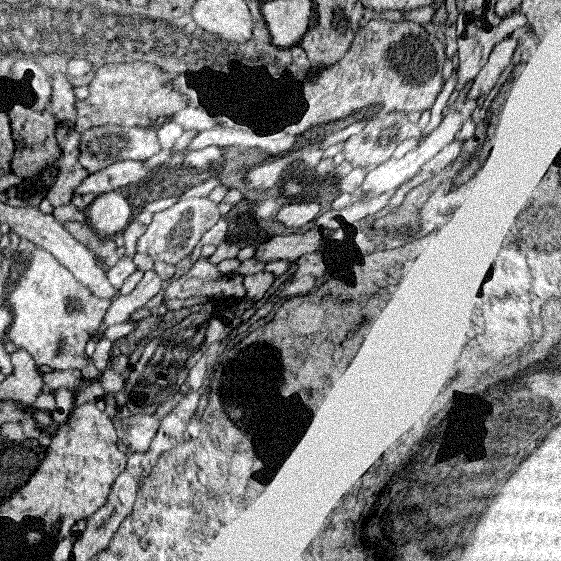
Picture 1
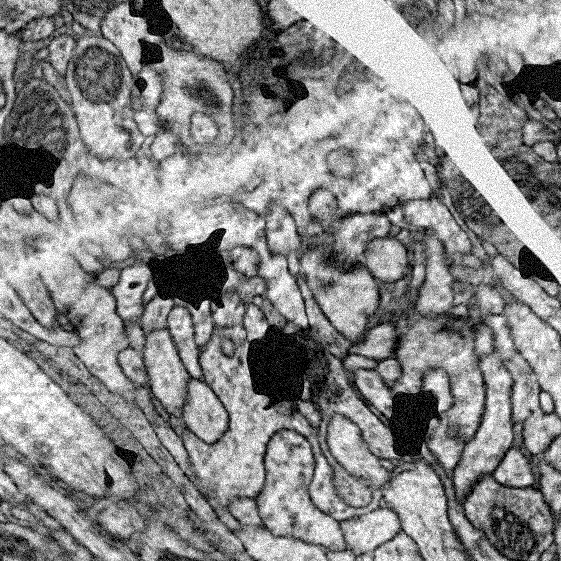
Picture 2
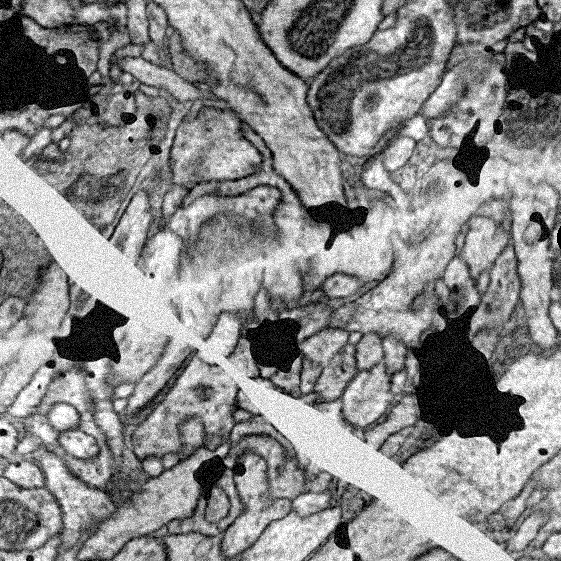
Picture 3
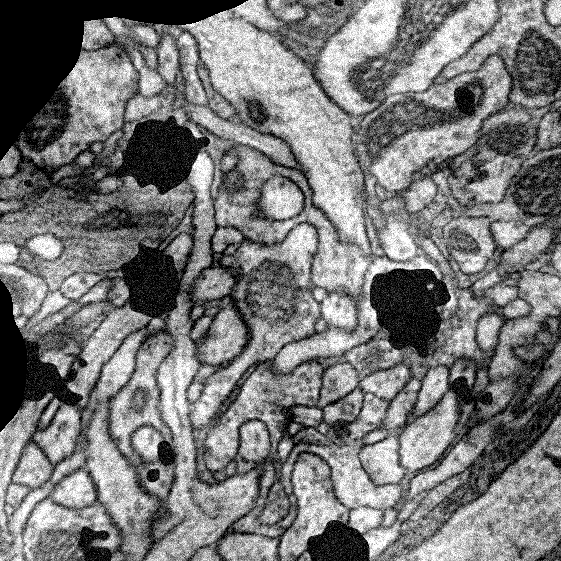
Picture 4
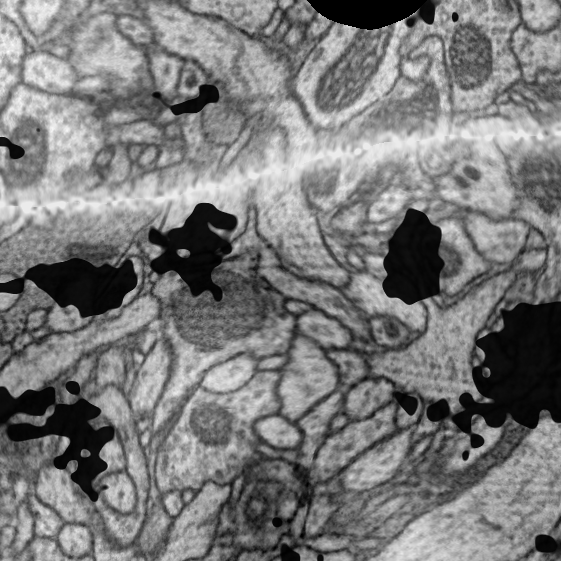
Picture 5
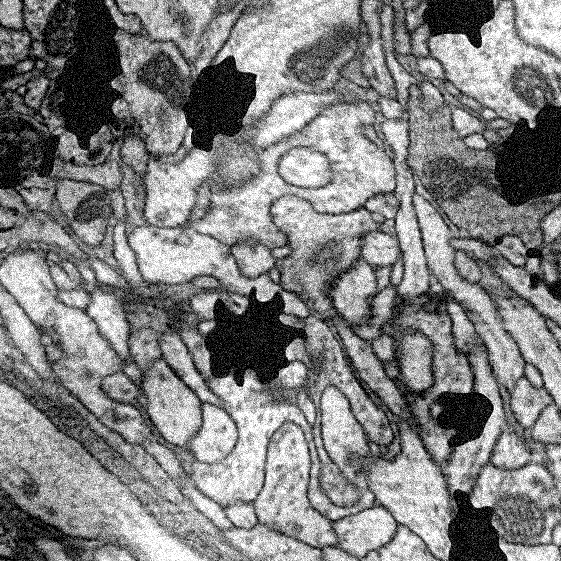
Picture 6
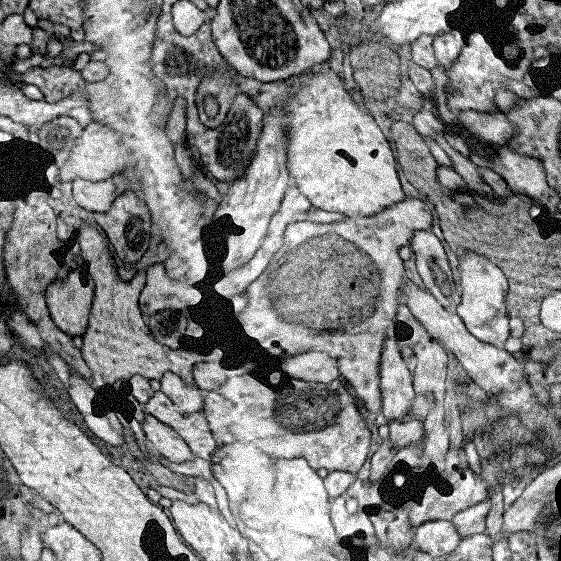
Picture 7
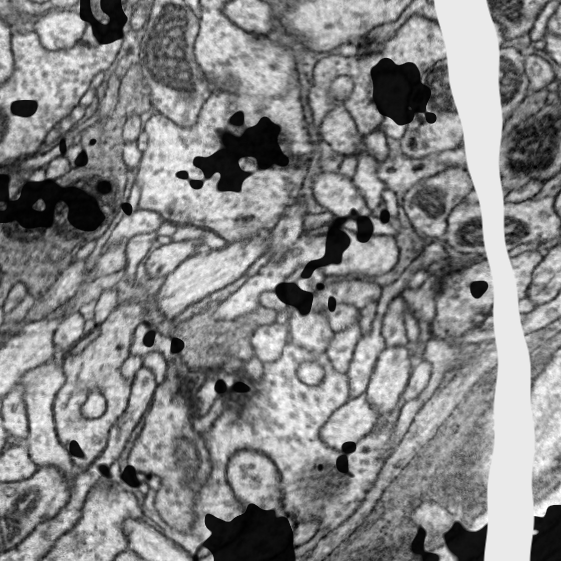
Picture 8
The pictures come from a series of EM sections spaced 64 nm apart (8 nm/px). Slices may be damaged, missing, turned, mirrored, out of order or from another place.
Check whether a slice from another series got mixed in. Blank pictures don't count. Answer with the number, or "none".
1

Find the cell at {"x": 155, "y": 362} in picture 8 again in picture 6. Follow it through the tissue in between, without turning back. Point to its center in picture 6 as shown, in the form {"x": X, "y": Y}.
{"x": 371, "y": 334}

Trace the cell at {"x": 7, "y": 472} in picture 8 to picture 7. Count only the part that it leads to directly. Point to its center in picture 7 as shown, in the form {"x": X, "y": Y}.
{"x": 435, "y": 538}

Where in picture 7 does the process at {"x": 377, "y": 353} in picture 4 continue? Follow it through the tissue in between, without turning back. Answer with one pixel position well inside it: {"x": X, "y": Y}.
{"x": 207, "y": 373}

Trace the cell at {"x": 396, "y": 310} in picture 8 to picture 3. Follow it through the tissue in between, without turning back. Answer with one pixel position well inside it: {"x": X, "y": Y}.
{"x": 394, "y": 351}

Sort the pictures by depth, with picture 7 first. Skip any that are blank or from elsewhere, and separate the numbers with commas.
7, 5, 3, 4, 6, 2, 8

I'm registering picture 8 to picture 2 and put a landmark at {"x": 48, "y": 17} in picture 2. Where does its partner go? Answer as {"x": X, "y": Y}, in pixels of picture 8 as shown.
{"x": 557, "y": 41}

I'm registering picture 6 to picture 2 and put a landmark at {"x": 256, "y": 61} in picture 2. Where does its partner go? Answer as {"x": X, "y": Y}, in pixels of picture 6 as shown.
{"x": 204, "y": 28}

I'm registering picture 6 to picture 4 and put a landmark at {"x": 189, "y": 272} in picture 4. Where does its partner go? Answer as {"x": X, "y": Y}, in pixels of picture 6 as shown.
{"x": 415, "y": 239}

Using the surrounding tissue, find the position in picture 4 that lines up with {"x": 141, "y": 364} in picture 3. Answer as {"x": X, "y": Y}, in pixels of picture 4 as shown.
{"x": 212, "y": 358}

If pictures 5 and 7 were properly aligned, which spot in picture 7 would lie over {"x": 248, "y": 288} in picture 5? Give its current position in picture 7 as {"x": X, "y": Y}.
{"x": 292, "y": 264}

